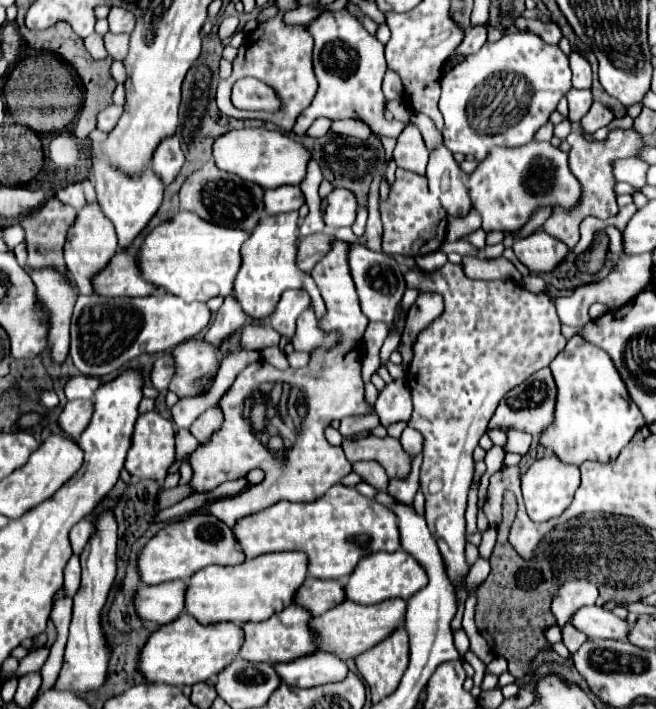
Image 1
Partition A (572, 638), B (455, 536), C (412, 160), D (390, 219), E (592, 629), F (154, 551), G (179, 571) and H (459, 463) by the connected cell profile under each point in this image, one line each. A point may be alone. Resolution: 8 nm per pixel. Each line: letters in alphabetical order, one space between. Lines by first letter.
A
B H
C
D
E
F G

